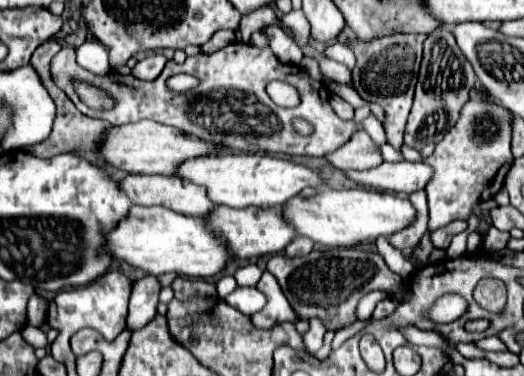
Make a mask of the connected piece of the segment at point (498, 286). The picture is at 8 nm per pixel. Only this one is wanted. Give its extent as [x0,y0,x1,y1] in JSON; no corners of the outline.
[474,278,506,312]

